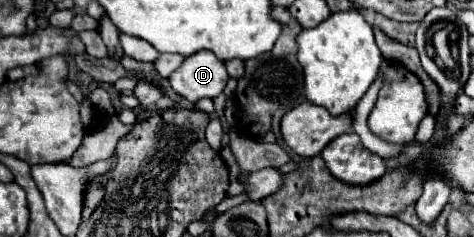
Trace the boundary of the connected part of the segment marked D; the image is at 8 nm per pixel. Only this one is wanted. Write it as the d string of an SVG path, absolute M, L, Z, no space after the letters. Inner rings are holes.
M198 51L198 55L190 55L184 63L168 77L170 87L190 103L220 95L228 81L228 71L224 63L212 51Z

